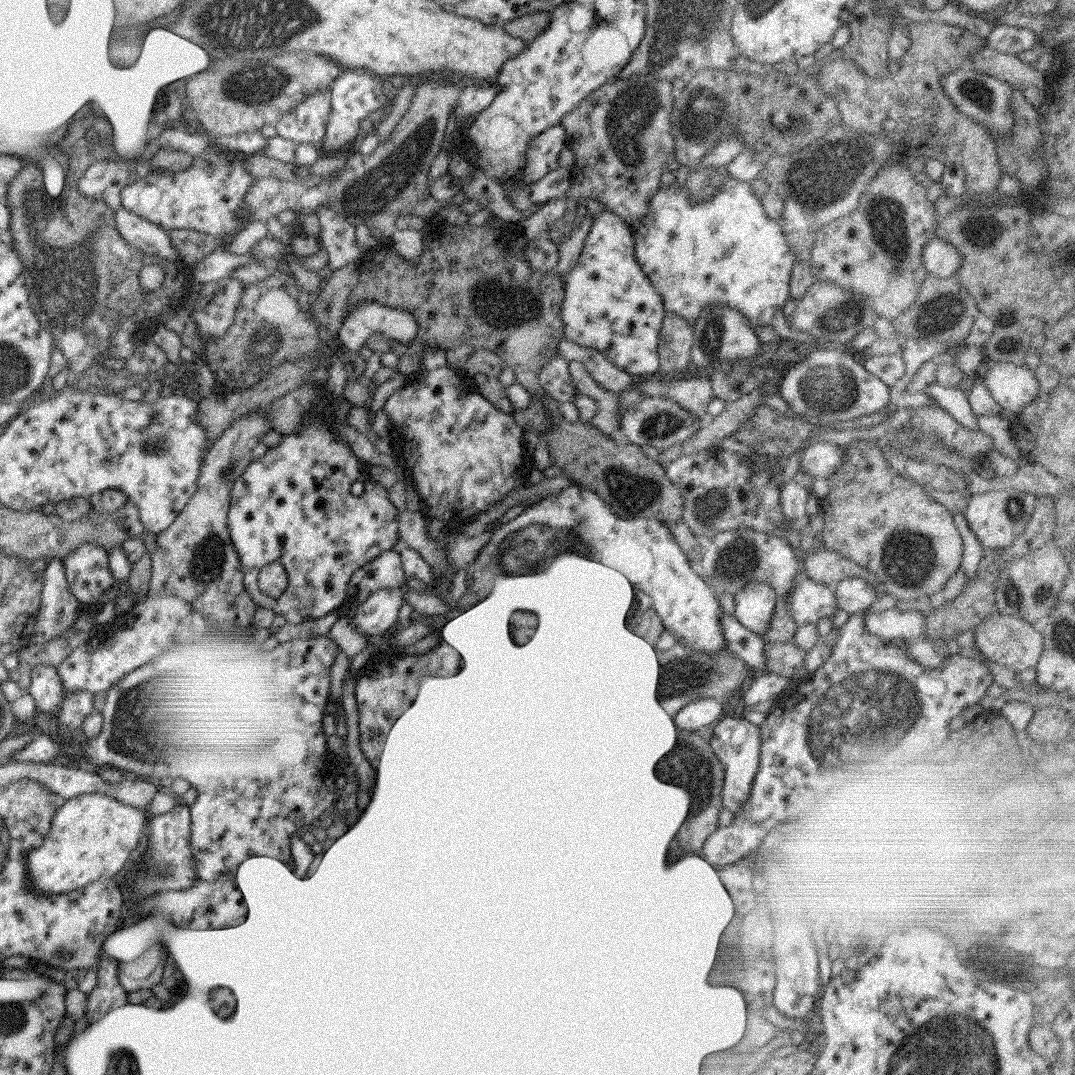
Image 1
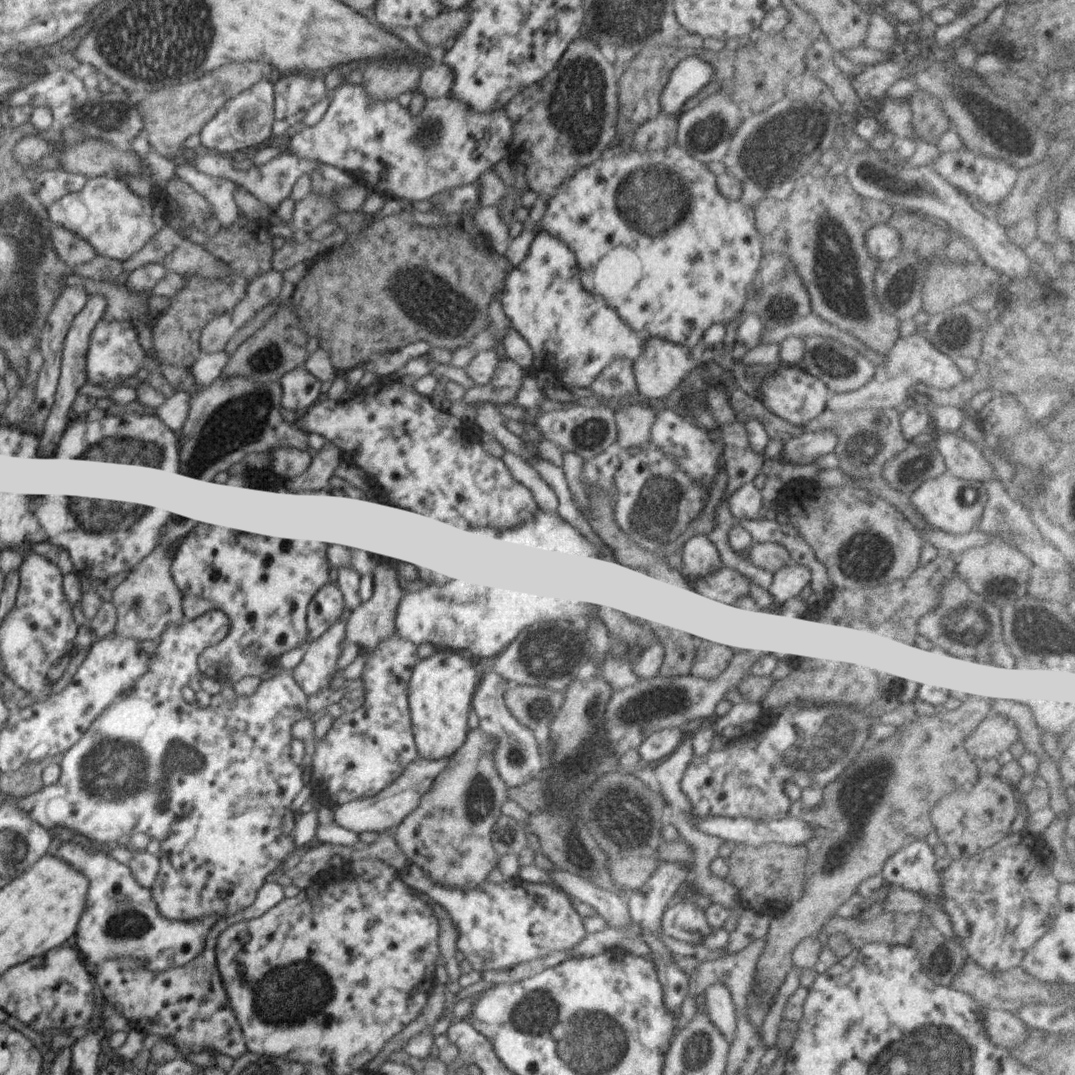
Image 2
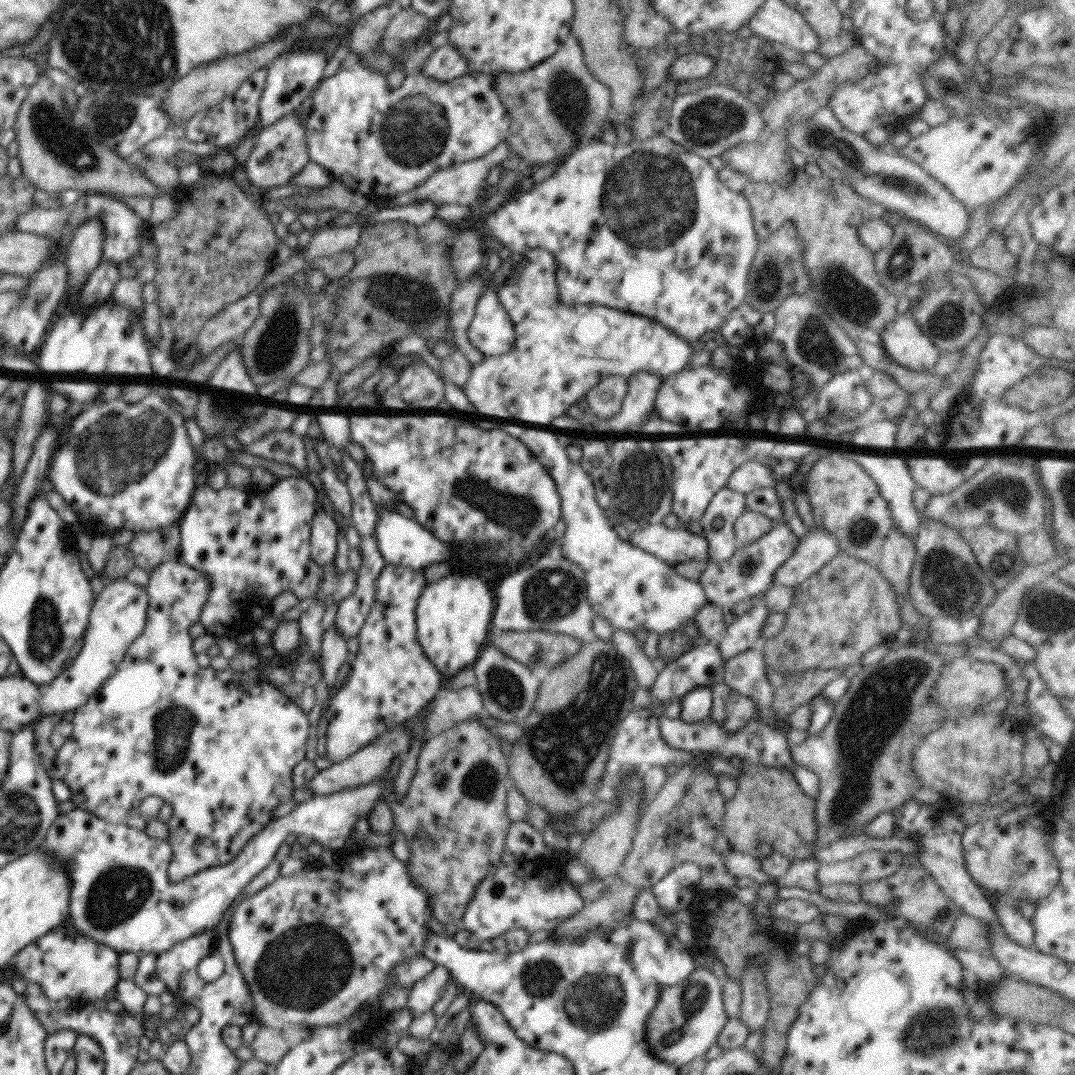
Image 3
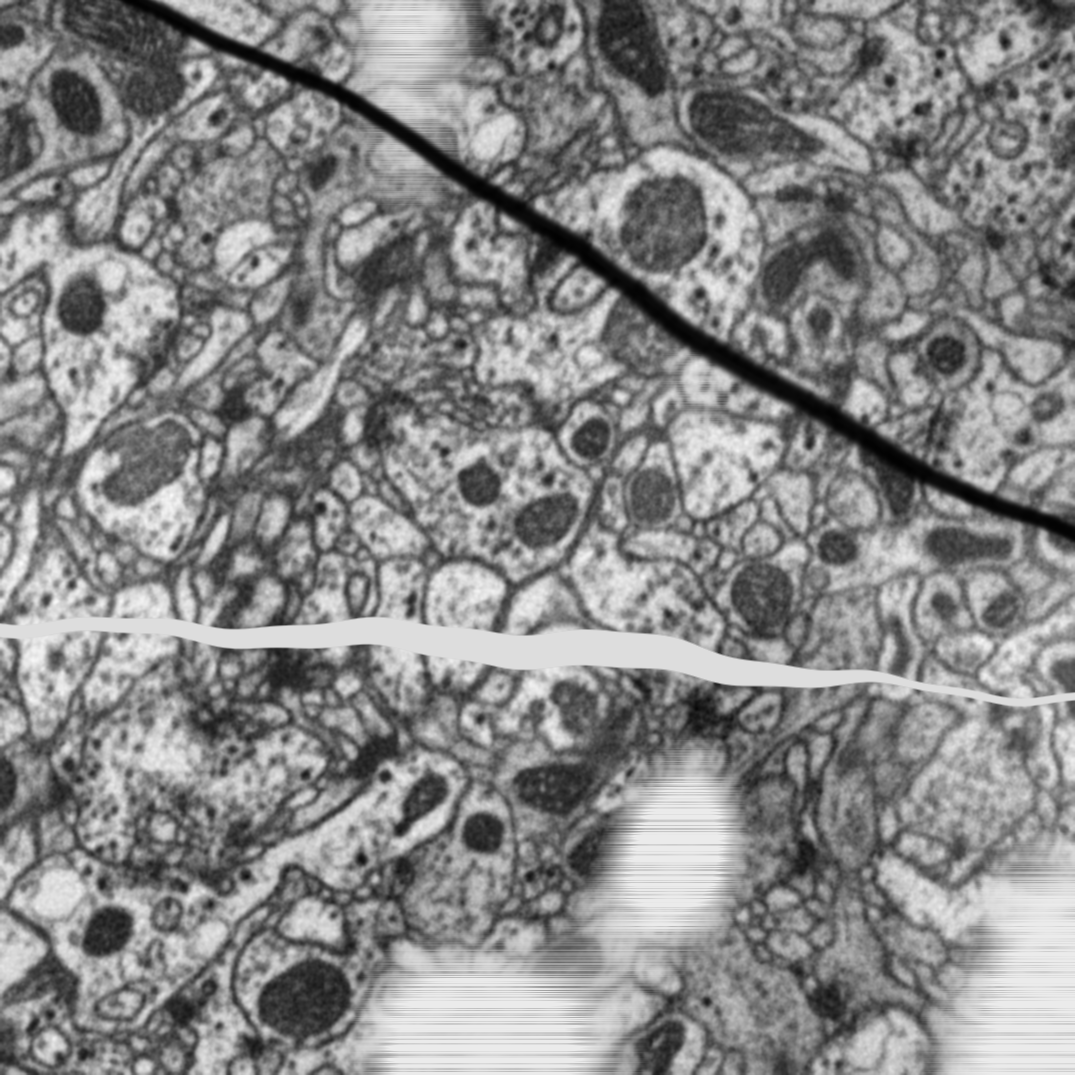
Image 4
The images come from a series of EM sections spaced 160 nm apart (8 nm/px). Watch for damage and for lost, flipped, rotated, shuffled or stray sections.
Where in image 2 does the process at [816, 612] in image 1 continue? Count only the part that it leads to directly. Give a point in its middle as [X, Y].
[725, 588]

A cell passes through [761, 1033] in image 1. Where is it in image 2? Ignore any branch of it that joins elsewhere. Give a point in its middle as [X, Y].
[698, 1056]

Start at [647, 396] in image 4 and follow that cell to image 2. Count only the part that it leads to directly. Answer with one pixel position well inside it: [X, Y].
[662, 365]

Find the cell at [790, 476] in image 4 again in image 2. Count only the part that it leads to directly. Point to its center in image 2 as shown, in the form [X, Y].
[746, 504]

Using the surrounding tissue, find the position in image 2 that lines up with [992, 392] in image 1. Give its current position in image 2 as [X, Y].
[934, 383]

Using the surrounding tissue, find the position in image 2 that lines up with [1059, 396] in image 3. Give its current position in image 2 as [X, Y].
[1069, 408]

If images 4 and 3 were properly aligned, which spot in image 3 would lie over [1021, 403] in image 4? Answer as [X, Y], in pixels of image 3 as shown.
[1021, 379]

